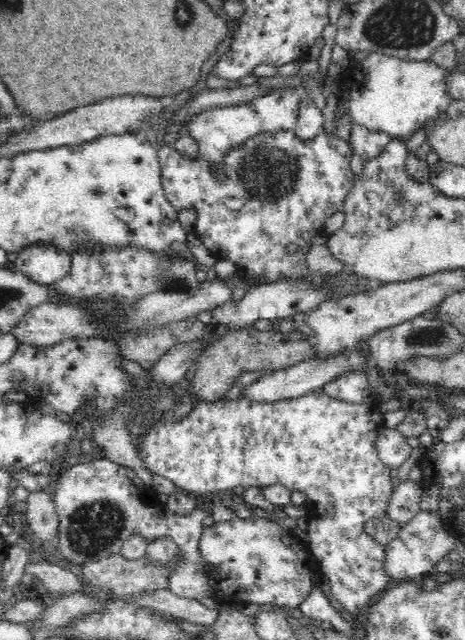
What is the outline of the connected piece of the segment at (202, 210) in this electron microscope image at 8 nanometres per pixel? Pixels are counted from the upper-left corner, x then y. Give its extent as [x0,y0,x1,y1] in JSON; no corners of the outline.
[158,130,354,283]

